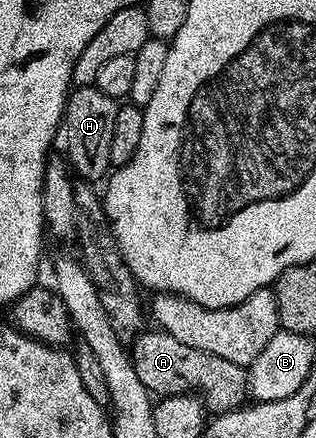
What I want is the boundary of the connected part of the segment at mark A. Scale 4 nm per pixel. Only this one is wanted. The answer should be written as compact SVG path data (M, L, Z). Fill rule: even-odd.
M147 329L136 335L129 347L133 369L137 377L141 377L141 385L145 385L152 396L194 393L202 398L211 413L235 411L244 406L243 395L248 394L244 368L238 367L233 361L225 361L225 357L213 357L213 353L193 349L193 345L181 345L177 337L165 330L154 330Z

